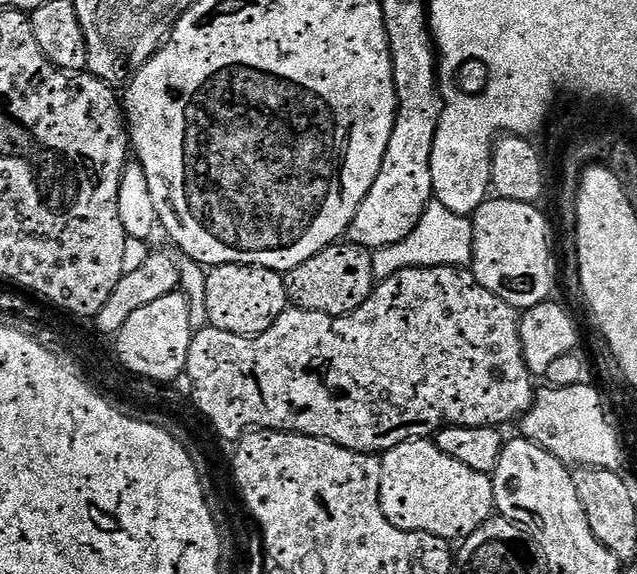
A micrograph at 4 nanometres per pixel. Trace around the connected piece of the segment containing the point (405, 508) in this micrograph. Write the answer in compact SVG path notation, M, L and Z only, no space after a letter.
M434 439L406 440L382 453L381 459L381 510L385 510L385 518L389 518L393 526L403 528L407 532L437 534L446 540L459 542L473 535L485 521L492 519L495 512L495 495L491 476L465 466L465 462L457 462L457 458L449 458L449 454L445 454L435 445Z

